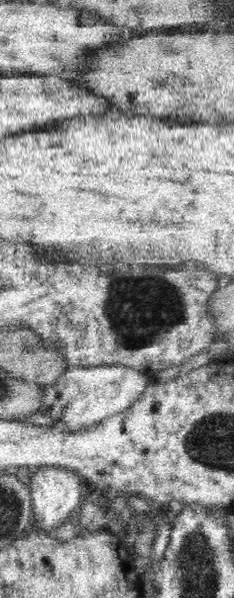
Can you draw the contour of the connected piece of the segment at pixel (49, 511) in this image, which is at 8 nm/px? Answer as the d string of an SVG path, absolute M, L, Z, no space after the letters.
M42 466L31 477L31 503L33 504L33 515L35 525L31 529L42 530L46 533L52 533L53 529L63 525L71 511L73 511L82 500L82 483L85 481L78 472L69 472L64 467Z

